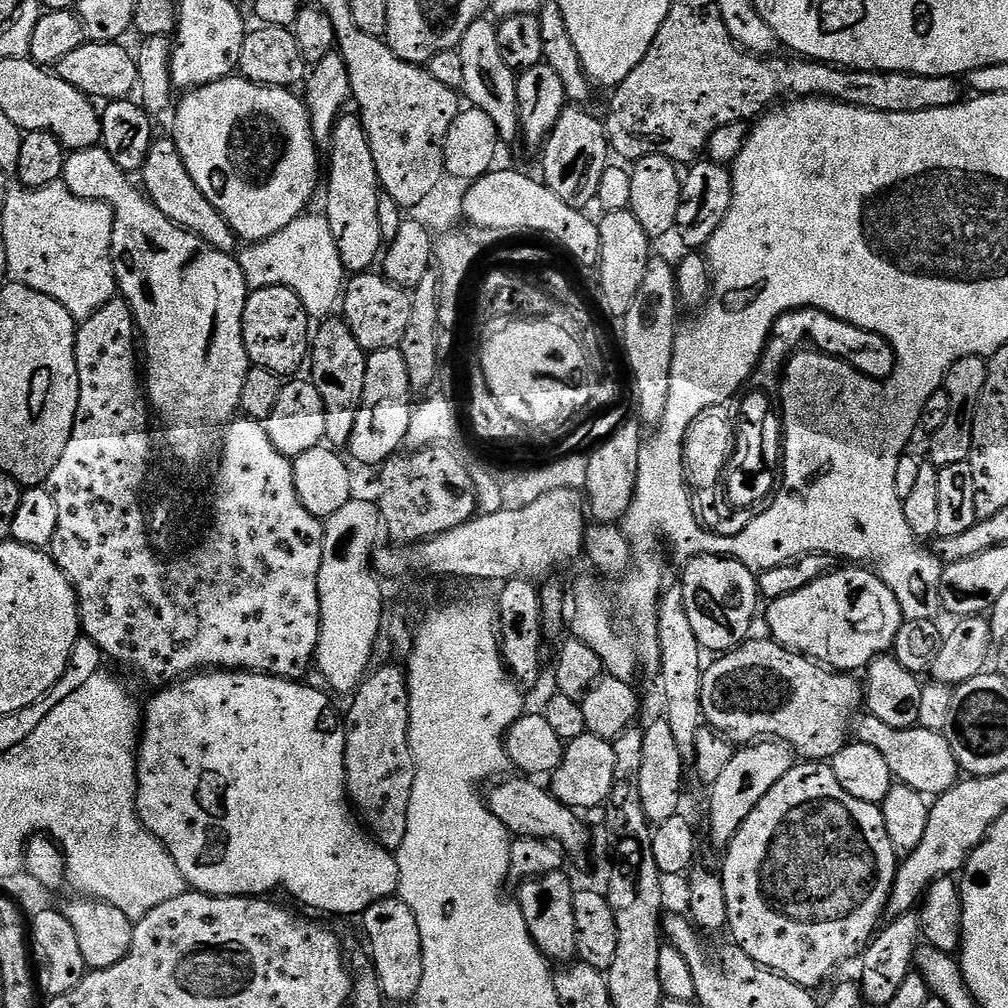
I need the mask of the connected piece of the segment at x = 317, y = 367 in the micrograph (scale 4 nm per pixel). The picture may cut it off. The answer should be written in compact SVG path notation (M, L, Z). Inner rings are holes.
M328 318L323 321L319 326L321 326L320 329L315 329L314 335L311 337L310 340L310 368L312 364L312 373L310 373L310 379L315 386L315 388L318 390L318 394L322 394L322 406L326 406L326 434L324 435L325 441L331 447L337 449L337 450L344 450L347 449L348 443L350 442L350 434L354 434L354 424L355 419L358 418L358 410L362 406L362 389L366 386L366 362L368 361L368 353L364 351L364 348L362 346L358 346L358 338L354 338L354 334L350 330L350 326L347 324L345 320L342 318Z

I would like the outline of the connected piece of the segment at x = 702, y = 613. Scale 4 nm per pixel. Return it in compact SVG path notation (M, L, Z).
M694 556L684 568L682 587L686 598L686 614L705 653L723 654L739 648L749 639L756 620L756 603L762 597L757 573L731 556Z

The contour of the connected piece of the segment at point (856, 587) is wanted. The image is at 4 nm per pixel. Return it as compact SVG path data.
M867 567L840 568L827 572L822 578L810 582L810 586L802 586L794 594L786 594L786 598L771 601L768 607L768 628L771 639L783 648L792 652L802 652L805 656L838 672L856 674L867 669L879 656L891 653L894 638L898 638L898 630L904 625L904 615L898 606L898 598L882 578Z

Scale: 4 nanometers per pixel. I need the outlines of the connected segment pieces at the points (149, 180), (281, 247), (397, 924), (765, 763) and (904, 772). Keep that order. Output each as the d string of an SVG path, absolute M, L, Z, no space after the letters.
M153 139L150 154L146 154L146 162L142 169L143 176L143 191L152 204L158 206L158 210L162 210L162 214L166 214L166 218L170 218L170 222L194 233L212 248L229 254L237 251L238 237L236 232L228 225L226 218L222 218L220 211L208 201L206 194L202 194L202 190L198 190L194 178L190 178L190 170L186 170L186 166L182 162L182 154L178 154L175 139Z
M318 212L305 214L270 238L243 248L237 260L250 290L286 286L298 294L303 308L314 320L325 319L335 306L337 309L346 284L346 269L326 216Z
M387 896L384 900L374 902L374 906L370 906L362 914L364 920L364 932L368 935L368 948L372 951L371 967L376 973L376 977L380 982L380 988L384 991L385 1001L396 1004L404 1004L415 1001L418 994L418 986L422 986L422 934L418 934L418 921L414 919L414 910L410 910L410 906L406 906L406 902L402 902L396 896Z
M753 742L733 751L726 770L722 770L718 782L710 786L712 797L708 800L708 832L720 850L727 849L742 822L746 822L750 810L770 794L770 790L793 766L792 749L779 742Z
M864 714L855 725L854 736L859 743L874 746L874 750L878 750L882 758L886 758L886 766L890 766L893 777L899 783L918 790L923 796L929 798L940 796L961 779L960 763L954 758L954 750L944 732L935 732L919 726L915 728L886 726L882 718Z

